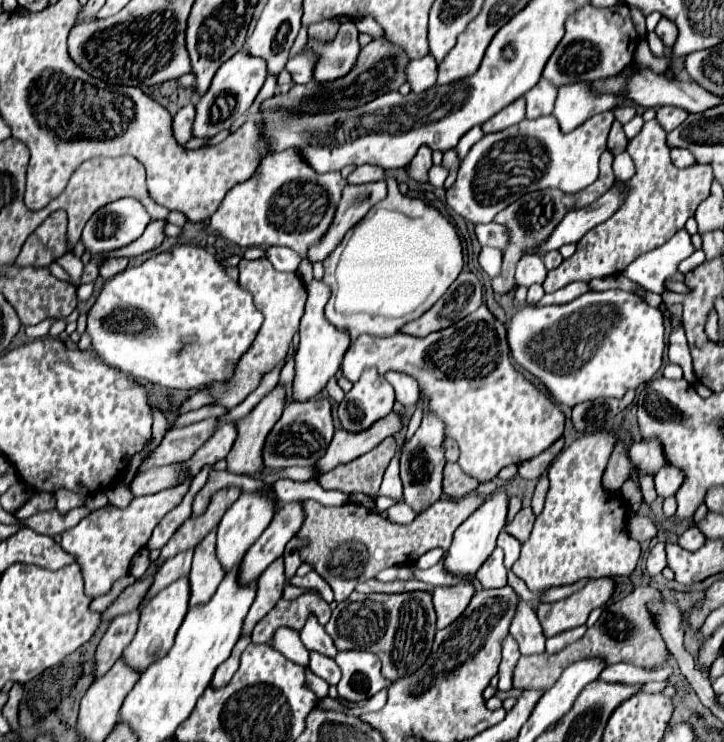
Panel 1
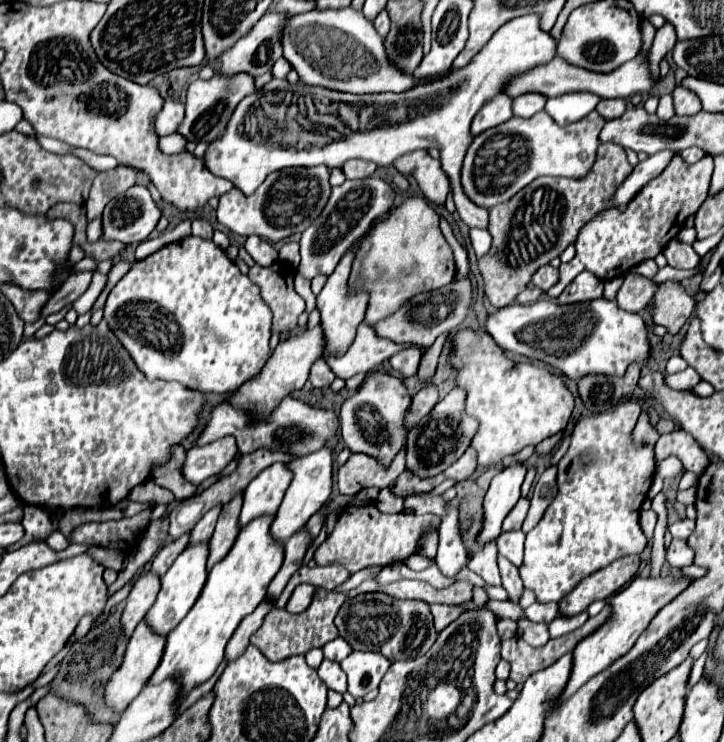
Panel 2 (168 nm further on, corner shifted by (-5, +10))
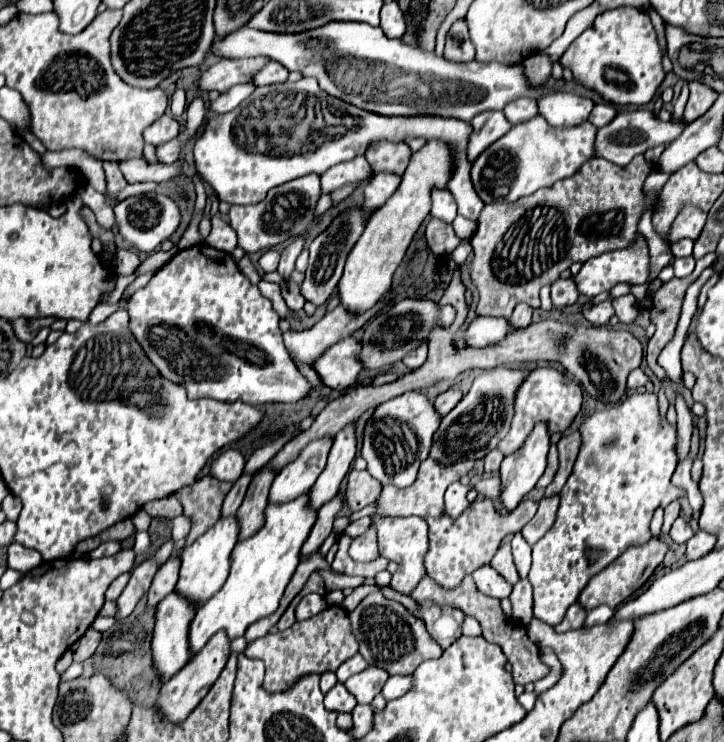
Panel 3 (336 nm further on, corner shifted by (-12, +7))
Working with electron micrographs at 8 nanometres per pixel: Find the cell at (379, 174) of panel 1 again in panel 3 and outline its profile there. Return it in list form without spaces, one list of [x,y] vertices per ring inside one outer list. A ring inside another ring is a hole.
[[[358,156],[356,160],[350,160],[350,162],[336,164],[328,172],[322,174],[321,196],[331,193],[336,188],[342,188],[346,184],[364,182],[364,180],[372,178],[372,174],[374,174],[372,166],[368,164],[368,160],[364,160],[364,156]]]

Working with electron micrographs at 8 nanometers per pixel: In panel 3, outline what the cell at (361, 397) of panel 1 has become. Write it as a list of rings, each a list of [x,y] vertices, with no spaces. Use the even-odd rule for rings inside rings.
[[[406,392],[388,402],[382,402],[364,426],[362,458],[368,464],[368,472],[382,484],[406,488],[416,480],[420,462],[428,458],[432,436],[440,424],[432,402],[422,392]]]

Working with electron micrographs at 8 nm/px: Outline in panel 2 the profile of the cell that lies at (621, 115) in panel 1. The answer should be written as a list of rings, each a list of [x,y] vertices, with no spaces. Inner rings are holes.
[[[601,99],[595,107],[595,111],[605,119],[615,119],[621,117],[621,113],[625,113],[625,99]]]

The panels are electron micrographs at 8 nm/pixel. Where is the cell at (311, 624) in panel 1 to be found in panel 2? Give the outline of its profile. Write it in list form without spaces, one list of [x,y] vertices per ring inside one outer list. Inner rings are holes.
[[[337,637],[335,641],[329,641],[329,645],[323,647],[325,659],[329,659],[329,661],[337,661],[337,663],[341,663],[351,651],[353,651],[353,649],[349,647],[349,643],[347,643],[345,639],[341,639],[341,637]]]

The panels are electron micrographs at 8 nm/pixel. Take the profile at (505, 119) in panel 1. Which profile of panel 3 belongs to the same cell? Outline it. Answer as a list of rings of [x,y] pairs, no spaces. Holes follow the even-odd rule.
[[[492,110],[474,116],[472,126],[474,126],[474,132],[468,144],[470,162],[474,162],[476,156],[480,156],[480,152],[484,152],[492,142],[496,142],[500,136],[504,136],[512,128],[504,112],[492,112]]]

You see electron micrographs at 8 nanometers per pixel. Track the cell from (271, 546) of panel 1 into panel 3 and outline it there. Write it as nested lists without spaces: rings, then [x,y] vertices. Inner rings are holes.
[[[350,424],[344,430],[340,430],[338,436],[334,438],[326,468],[322,470],[316,484],[308,492],[310,498],[308,506],[312,510],[320,510],[328,500],[332,500],[338,494],[340,484],[350,470],[354,454],[356,454],[356,436],[354,436],[354,426]]]

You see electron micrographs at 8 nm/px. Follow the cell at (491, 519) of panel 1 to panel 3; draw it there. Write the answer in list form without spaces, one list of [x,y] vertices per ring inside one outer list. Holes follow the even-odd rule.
[[[536,424],[524,446],[506,456],[500,468],[502,492],[500,502],[506,510],[514,510],[522,498],[536,486],[546,468],[546,454],[550,448],[550,436],[544,424]]]

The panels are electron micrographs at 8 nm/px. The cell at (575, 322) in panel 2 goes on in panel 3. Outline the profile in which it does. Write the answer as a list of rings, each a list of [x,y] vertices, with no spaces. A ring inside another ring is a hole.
[[[478,316],[472,320],[466,332],[466,344],[484,348],[490,344],[498,344],[506,334],[512,334],[512,324],[506,318],[492,318],[492,316]]]

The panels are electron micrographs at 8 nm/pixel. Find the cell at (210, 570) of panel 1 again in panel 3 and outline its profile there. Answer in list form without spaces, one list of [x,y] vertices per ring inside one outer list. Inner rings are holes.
[[[264,468],[264,472],[260,470],[254,476],[254,480],[252,480],[252,484],[244,496],[244,502],[236,512],[236,520],[238,520],[238,528],[240,528],[238,530],[238,542],[250,538],[256,530],[262,528],[264,508],[268,504],[268,490],[270,490],[274,476],[276,476],[276,472],[272,472],[270,468]]]

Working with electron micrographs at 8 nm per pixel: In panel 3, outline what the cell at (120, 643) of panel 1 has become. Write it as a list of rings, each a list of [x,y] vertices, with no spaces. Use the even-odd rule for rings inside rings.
[[[178,556],[168,558],[168,562],[164,562],[160,566],[160,570],[156,572],[152,586],[148,590],[148,606],[154,608],[166,594],[170,594],[178,582],[178,568],[180,568],[180,560]]]

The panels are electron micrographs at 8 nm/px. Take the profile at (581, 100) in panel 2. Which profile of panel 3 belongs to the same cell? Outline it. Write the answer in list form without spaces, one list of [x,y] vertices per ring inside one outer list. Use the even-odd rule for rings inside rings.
[[[554,92],[550,96],[540,98],[538,106],[540,114],[544,114],[550,126],[564,128],[564,126],[578,126],[584,120],[588,120],[594,102],[590,98],[572,92]]]

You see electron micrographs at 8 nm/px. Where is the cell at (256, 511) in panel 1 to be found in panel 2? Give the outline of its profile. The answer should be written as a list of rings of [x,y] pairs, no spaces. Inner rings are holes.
[[[281,463],[269,465],[269,469],[261,471],[261,477],[253,479],[243,493],[245,499],[239,515],[239,525],[245,527],[249,521],[261,515],[275,515],[291,479],[291,469]]]

